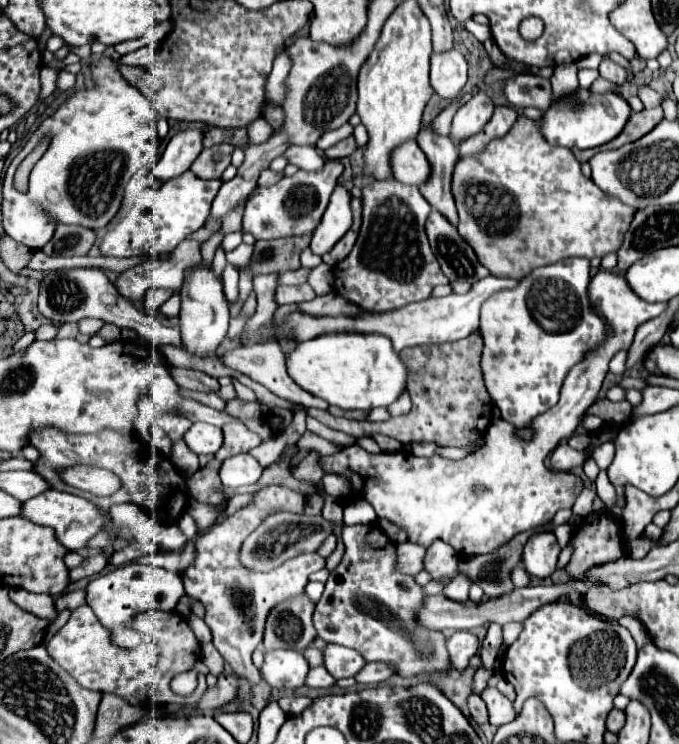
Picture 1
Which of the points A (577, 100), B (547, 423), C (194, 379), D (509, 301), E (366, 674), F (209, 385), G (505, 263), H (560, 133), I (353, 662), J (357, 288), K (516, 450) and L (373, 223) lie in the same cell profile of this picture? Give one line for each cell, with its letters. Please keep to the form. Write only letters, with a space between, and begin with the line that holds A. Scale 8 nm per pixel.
A H
B K
C F
D
E
G
I
J L

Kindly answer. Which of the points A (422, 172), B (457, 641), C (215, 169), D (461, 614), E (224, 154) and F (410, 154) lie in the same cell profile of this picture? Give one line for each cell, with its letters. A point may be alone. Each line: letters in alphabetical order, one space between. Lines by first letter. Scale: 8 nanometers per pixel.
A F
B
C E
D

